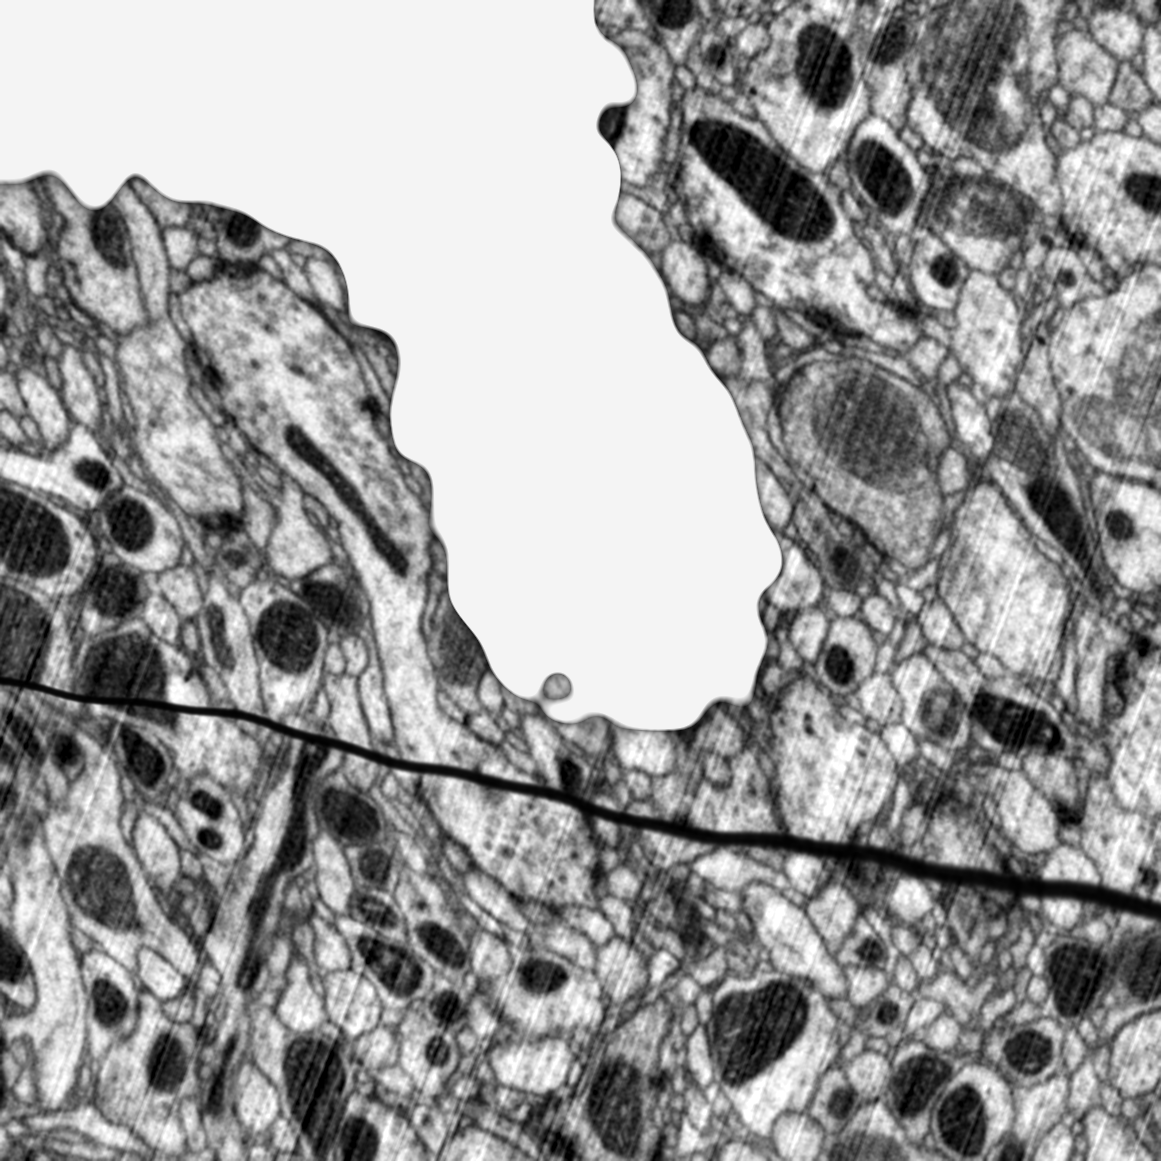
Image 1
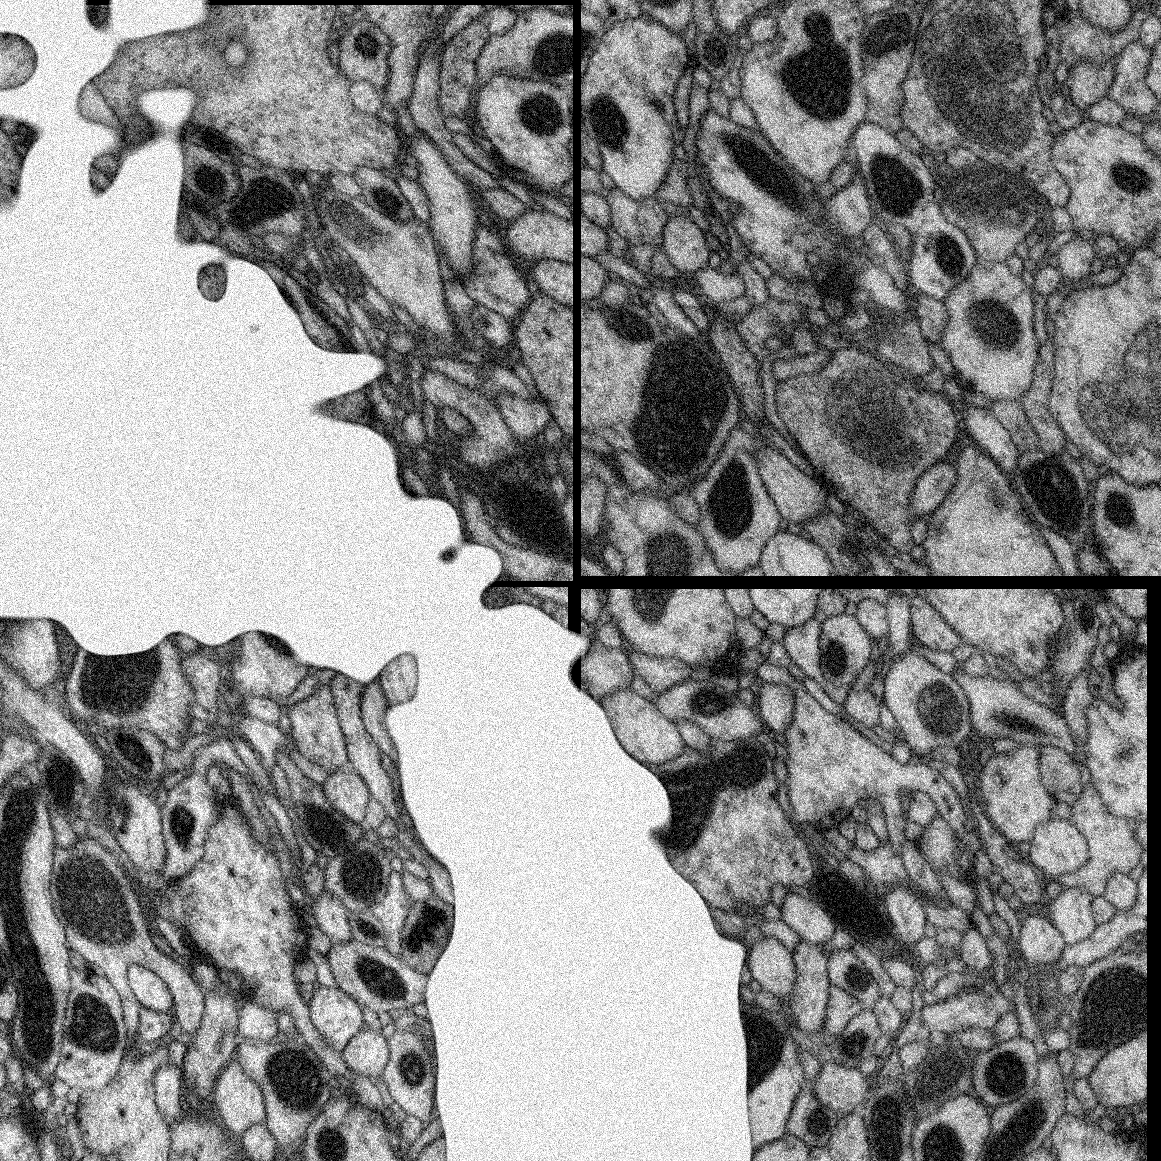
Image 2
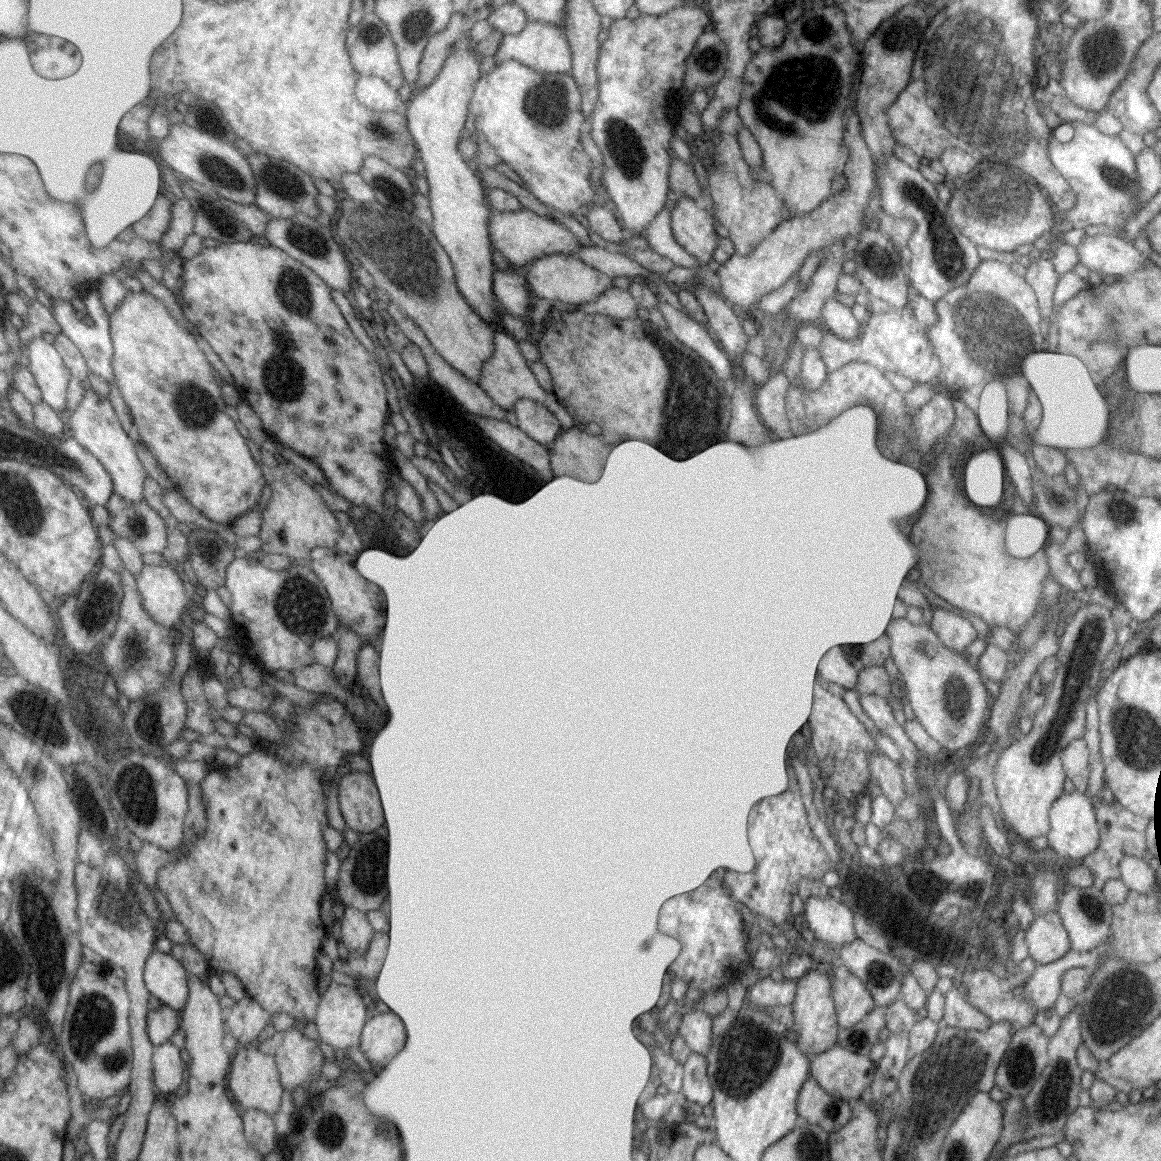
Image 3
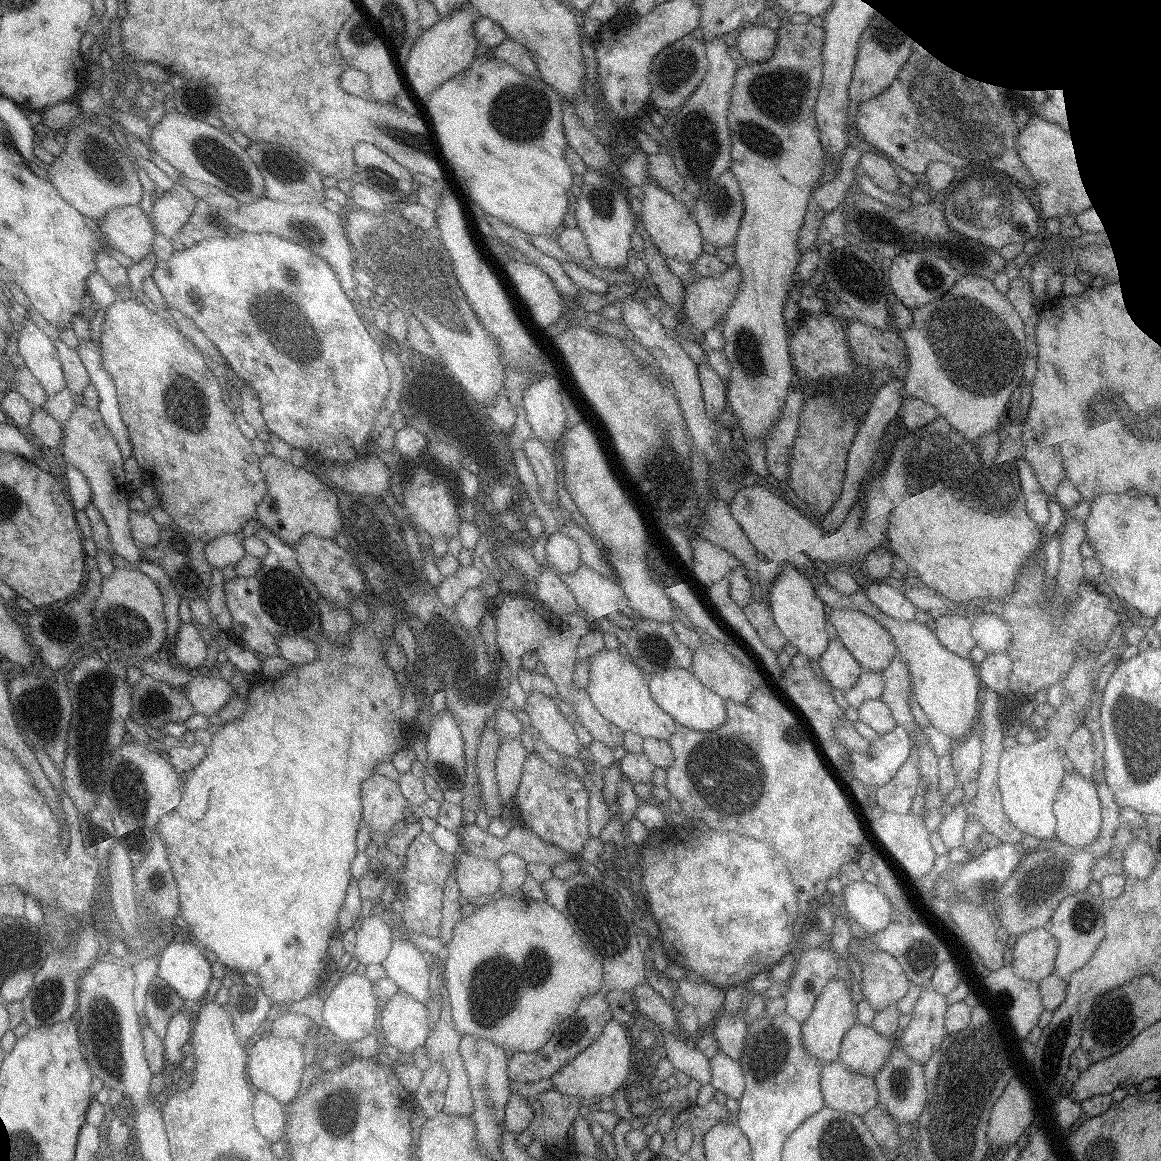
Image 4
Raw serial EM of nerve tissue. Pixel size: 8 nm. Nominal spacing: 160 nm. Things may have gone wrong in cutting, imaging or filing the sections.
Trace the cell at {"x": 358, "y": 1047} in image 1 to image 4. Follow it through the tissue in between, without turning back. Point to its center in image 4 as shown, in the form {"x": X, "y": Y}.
{"x": 407, "y": 1026}

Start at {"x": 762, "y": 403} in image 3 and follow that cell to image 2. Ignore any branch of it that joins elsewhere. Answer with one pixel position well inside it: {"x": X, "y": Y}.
{"x": 781, "y": 369}

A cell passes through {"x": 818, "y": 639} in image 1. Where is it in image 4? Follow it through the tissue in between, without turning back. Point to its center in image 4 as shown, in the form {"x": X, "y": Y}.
{"x": 838, "y": 666}

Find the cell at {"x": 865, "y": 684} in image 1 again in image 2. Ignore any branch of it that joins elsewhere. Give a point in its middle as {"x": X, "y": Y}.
{"x": 859, "y": 705}

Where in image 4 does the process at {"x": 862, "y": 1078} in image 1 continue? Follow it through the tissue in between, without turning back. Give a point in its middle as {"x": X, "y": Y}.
{"x": 864, "y": 1052}

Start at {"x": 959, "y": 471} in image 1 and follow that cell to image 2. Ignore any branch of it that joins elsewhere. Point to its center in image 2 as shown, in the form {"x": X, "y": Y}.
{"x": 933, "y": 488}

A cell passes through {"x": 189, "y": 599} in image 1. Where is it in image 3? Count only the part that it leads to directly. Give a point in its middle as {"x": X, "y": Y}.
{"x": 164, "y": 595}

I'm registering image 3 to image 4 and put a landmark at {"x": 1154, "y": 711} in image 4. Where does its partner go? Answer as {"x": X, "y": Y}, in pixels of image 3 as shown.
{"x": 1145, "y": 713}

